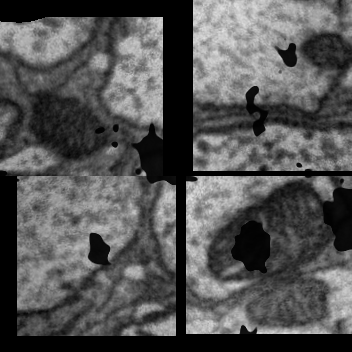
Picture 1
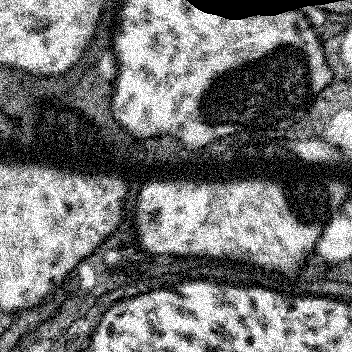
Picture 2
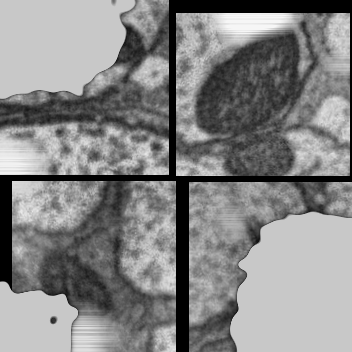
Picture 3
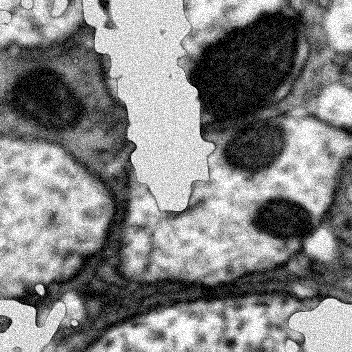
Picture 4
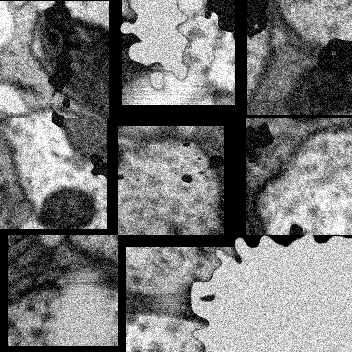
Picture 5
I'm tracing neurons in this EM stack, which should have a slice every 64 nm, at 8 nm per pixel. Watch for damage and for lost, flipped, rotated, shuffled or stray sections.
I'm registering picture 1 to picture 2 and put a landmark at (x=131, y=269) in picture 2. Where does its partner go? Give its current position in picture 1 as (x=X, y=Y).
(x=146, y=283)

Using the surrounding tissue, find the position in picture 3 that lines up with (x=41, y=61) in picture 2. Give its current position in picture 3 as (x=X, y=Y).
(x=54, y=220)

